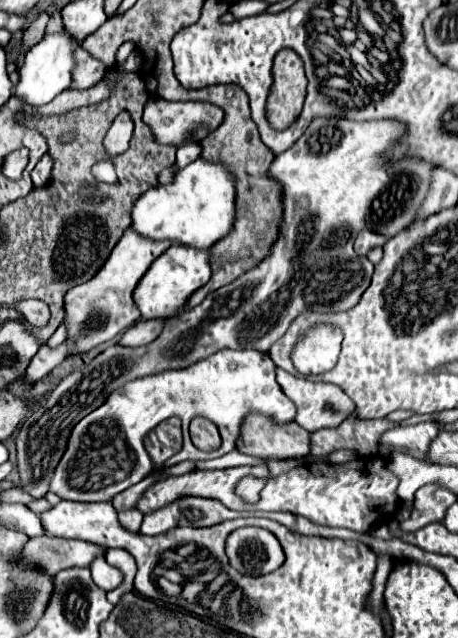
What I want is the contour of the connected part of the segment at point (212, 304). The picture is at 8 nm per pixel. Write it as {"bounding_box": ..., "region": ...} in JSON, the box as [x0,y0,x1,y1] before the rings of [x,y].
{"bounding_box":[17,118,435,497],"region":[[[315,118],[309,129],[293,147],[275,157],[271,165],[271,175],[283,185],[285,197],[285,221],[279,233],[279,241],[271,255],[261,261],[255,269],[241,275],[237,281],[213,291],[205,297],[201,305],[191,311],[179,313],[165,321],[163,333],[149,345],[143,347],[123,347],[111,345],[103,353],[99,353],[91,363],[83,369],[77,369],[61,379],[61,383],[51,391],[47,401],[25,419],[17,435],[17,469],[21,475],[21,487],[33,495],[43,497],[49,487],[49,479],[65,451],[67,437],[75,423],[79,423],[85,415],[95,411],[105,403],[113,389],[123,387],[127,381],[137,377],[155,375],[167,369],[187,369],[201,359],[211,357],[221,349],[257,349],[269,351],[269,347],[285,335],[291,321],[305,311],[315,313],[337,313],[347,311],[359,303],[359,297],[371,283],[373,265],[369,259],[363,259],[355,253],[353,243],[359,231],[371,229],[373,233],[395,237],[405,231],[417,217],[423,201],[427,199],[431,173],[435,165],[431,161],[423,161],[421,157],[395,157],[393,149],[401,145],[407,137],[407,123],[395,119],[377,119],[377,121],[351,121],[351,119]]]}

